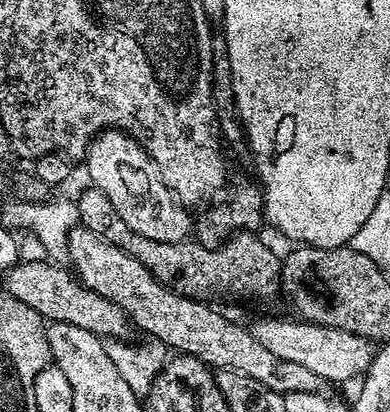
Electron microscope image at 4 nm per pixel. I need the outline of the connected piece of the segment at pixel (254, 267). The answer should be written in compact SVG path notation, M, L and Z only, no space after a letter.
M86 187L82 194L77 194L76 200L80 211L81 228L100 235L100 239L108 239L108 243L112 243L112 247L120 247L120 251L124 251L128 255L132 255L132 259L144 263L144 267L160 284L167 285L171 291L182 297L214 299L210 297L234 296L251 297L254 301L266 301L269 297L279 296L282 279L282 257L279 254L274 254L257 237L259 235L257 232L235 231L222 244L213 247L193 239L177 241L176 243L160 243L152 239L144 239L144 235L132 231L132 227L128 227L128 223L124 223L124 219L120 219L120 215L116 215L116 207L112 207L112 203L108 203L108 195L104 195L104 191Z

